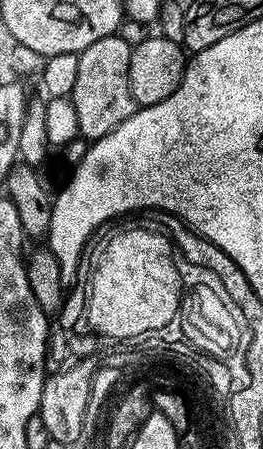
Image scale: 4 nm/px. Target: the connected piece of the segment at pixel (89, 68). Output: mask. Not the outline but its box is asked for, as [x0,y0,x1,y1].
[71,36,137,142]

